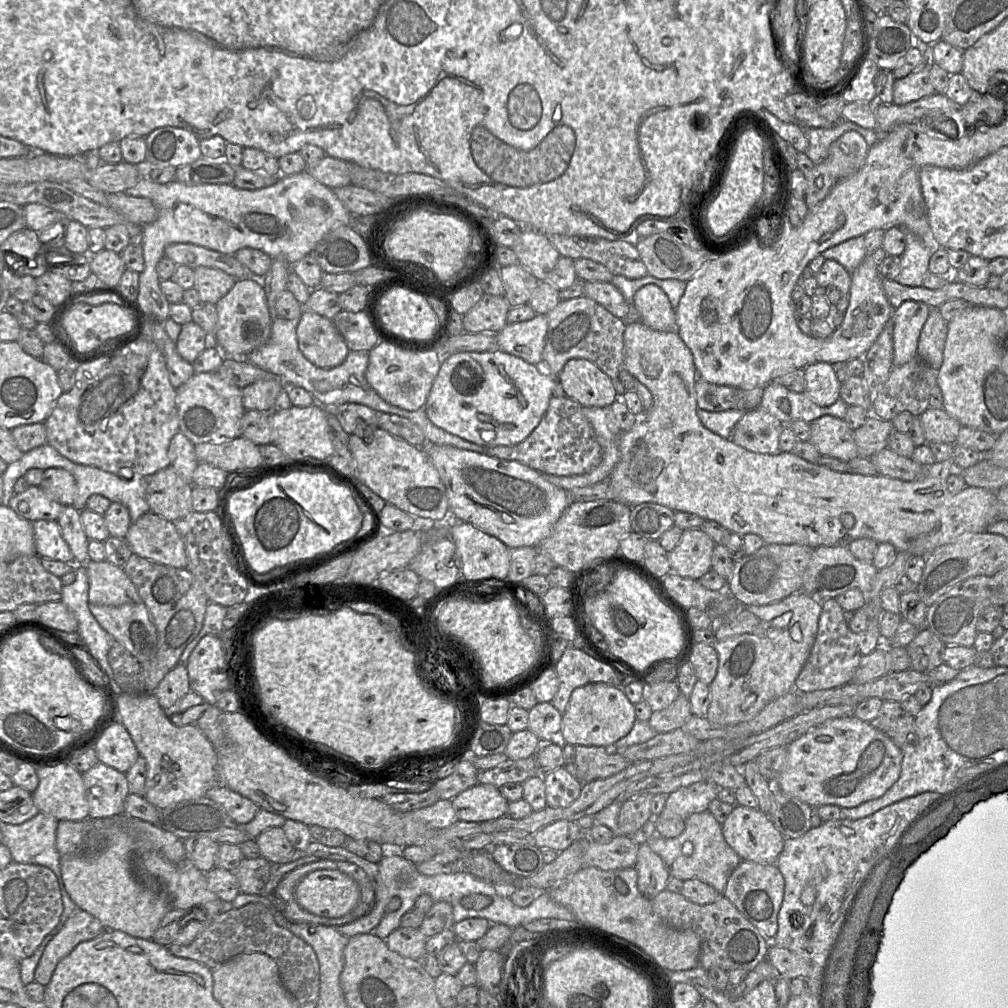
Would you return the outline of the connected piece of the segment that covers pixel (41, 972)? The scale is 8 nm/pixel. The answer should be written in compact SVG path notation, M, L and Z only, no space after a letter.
M77 909L46 946L35 969L34 981L46 986L61 959L69 955L79 943L96 938L105 930L93 915Z

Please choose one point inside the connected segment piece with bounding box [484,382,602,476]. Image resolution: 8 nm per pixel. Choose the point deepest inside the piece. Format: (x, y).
(564, 444)

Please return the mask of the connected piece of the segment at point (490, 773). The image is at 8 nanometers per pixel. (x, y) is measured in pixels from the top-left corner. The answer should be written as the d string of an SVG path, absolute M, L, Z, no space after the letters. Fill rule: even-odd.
M535 754L522 759L507 759L493 768L479 770L477 781L500 788L509 782L523 783L534 774L537 774Z

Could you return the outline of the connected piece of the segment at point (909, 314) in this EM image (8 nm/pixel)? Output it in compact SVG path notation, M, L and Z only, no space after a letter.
M920 301L903 302L892 313L893 367L901 366L917 357L921 330L931 307Z

